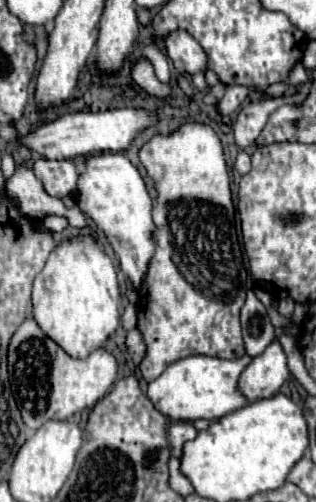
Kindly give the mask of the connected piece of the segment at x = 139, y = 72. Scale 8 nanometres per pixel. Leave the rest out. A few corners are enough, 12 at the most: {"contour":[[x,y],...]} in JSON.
{"contour":[[138,60],[132,68],[134,82],[148,94],[166,98],[170,86],[154,76],[150,62]]}

